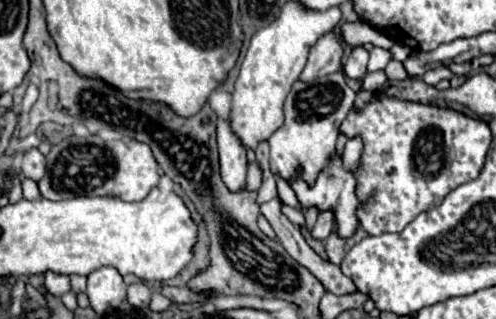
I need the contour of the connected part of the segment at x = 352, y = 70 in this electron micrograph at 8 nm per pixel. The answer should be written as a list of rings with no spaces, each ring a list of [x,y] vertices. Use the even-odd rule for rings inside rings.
[[[356,46],[344,64],[344,70],[350,78],[360,80],[366,74],[366,64],[368,64],[368,50],[364,46]]]

